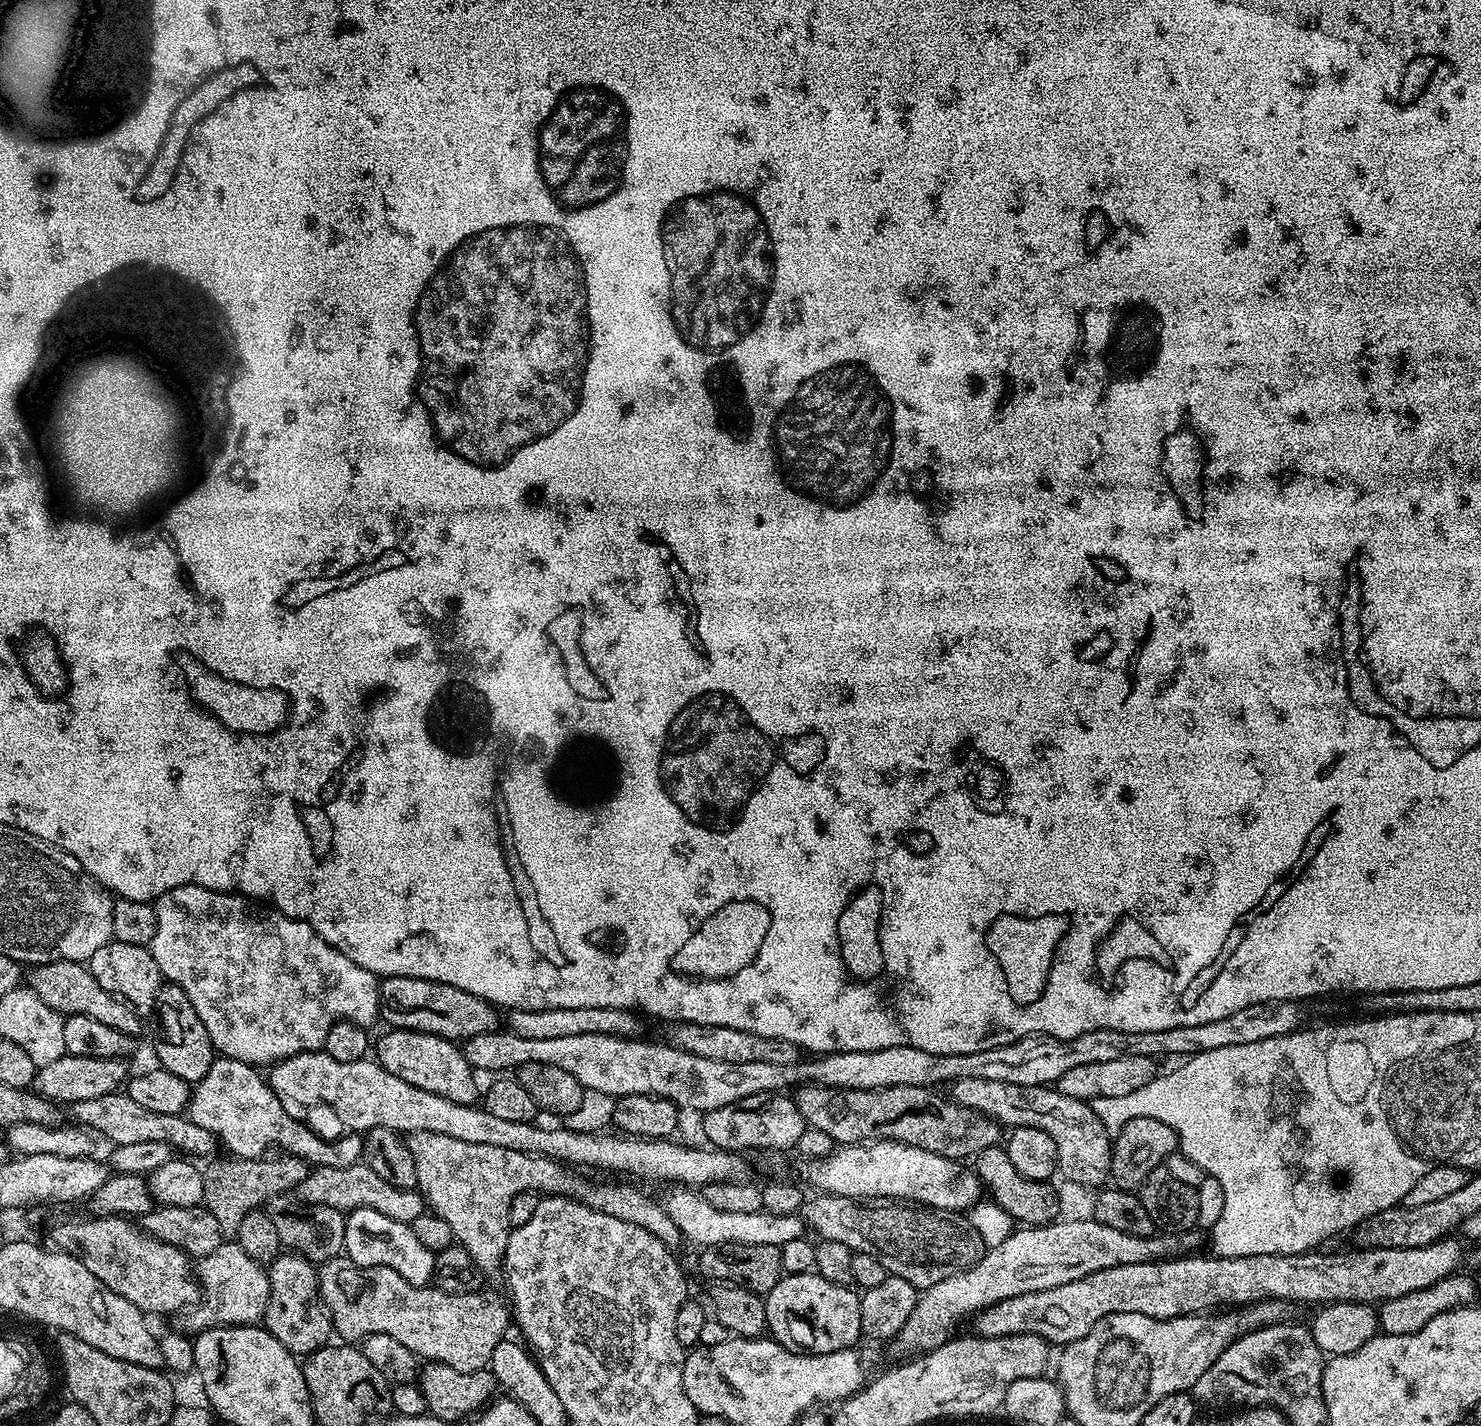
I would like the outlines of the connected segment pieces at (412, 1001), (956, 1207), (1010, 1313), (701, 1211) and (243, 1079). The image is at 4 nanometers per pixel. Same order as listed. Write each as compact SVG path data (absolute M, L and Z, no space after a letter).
M386 976L380 980L380 1014L379 1019L385 1020L392 1028L406 1028L438 1034L447 1040L467 1042L478 1034L497 1031L501 1027L497 1005L481 996L466 994L466 990L458 990L458 986L446 986L442 982L434 982L426 978L410 978L409 976Z
M893 1140L840 1146L830 1155L809 1159L805 1164L805 1178L816 1190L830 1196L890 1196L958 1213L971 1209L981 1199L982 1185L975 1171L967 1172L955 1160Z
M1439 1239L1435 1244L1415 1246L1413 1249L1362 1248L1351 1250L1352 1252L1324 1252L1328 1250L1317 1250L1314 1252L1303 1252L1302 1254L1258 1254L1257 1256L1217 1256L1215 1254L1196 1256L1200 1254L1180 1254L1175 1258L1165 1258L1155 1260L1154 1262L1138 1262L1134 1266L1110 1266L1110 1270L1094 1270L1094 1274L1086 1274L1086 1278L1078 1278L1074 1282L1066 1282L1066 1286L1054 1286L1054 1290L1038 1290L1037 1292L1018 1294L1009 1300L999 1300L997 1304L992 1304L989 1308L984 1308L981 1312L975 1313L974 1319L971 1321L971 1323L973 1322L971 1331L977 1336L985 1336L986 1338L1034 1334L1035 1336L1041 1336L1043 1340L1047 1340L1049 1345L1056 1346L1056 1344L1060 1344L1059 1346L1067 1346L1078 1338L1086 1338L1086 1334L1090 1334L1090 1330L1094 1330L1094 1326L1098 1326L1098 1322L1102 1322L1102 1318L1106 1318L1110 1314L1146 1314L1146 1318L1169 1320L1170 1318L1178 1318L1179 1316L1204 1314L1209 1310L1216 1310L1219 1304L1253 1303L1252 1305L1255 1305L1257 1302L1266 1300L1283 1300L1285 1302L1298 1300L1302 1304L1316 1304L1315 1306L1327 1306L1337 1302L1383 1302L1390 1299L1398 1299L1400 1296L1410 1294L1411 1291L1428 1288L1431 1284L1438 1283L1440 1279L1446 1279L1447 1276L1453 1275L1459 1269L1456 1267L1462 1264L1462 1252L1460 1256L1461 1241L1459 1239L1457 1239L1458 1241L1452 1239Z
M688 1186L673 1187L668 1201L663 1201L663 1208L673 1222L677 1224L683 1239L711 1246L714 1244L753 1244L754 1246L774 1246L780 1249L786 1242L794 1242L794 1238L804 1236L806 1225L799 1215L779 1216L773 1212L755 1212L754 1214L733 1214L727 1210L718 1210L699 1191Z
M218 1058L206 1074L206 1078L195 1081L192 1088L192 1099L189 1100L186 1115L198 1126L210 1130L215 1134L217 1141L221 1145L226 1144L231 1150L233 1157L241 1160L258 1160L265 1155L267 1148L272 1148L277 1144L281 1153L296 1156L299 1160L304 1160L310 1166L321 1166L323 1168L345 1168L351 1164L361 1163L364 1155L365 1137L360 1134L344 1134L341 1140L336 1140L331 1144L328 1140L323 1140L320 1136L315 1136L310 1129L302 1124L298 1124L290 1113L284 1110L285 1101L277 1096L274 1089L268 1085L267 1079L260 1076L255 1067L241 1060L229 1060Z

